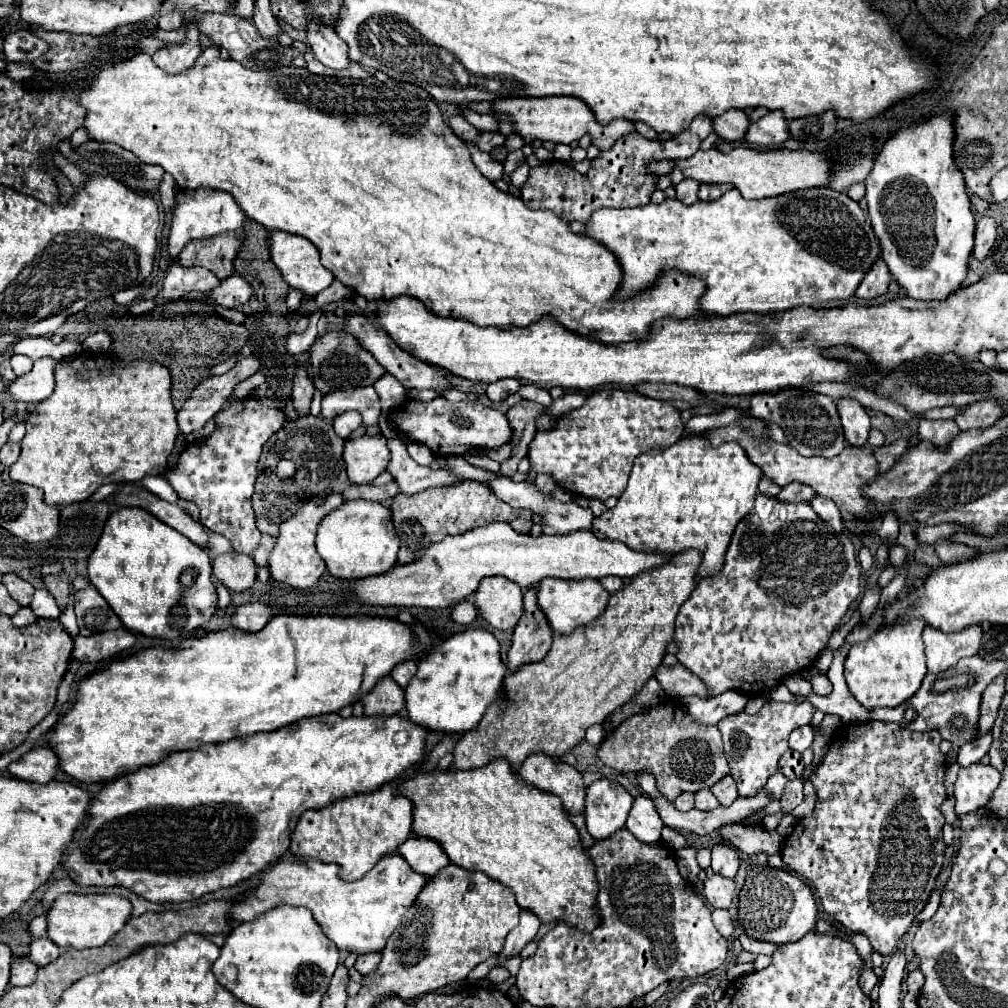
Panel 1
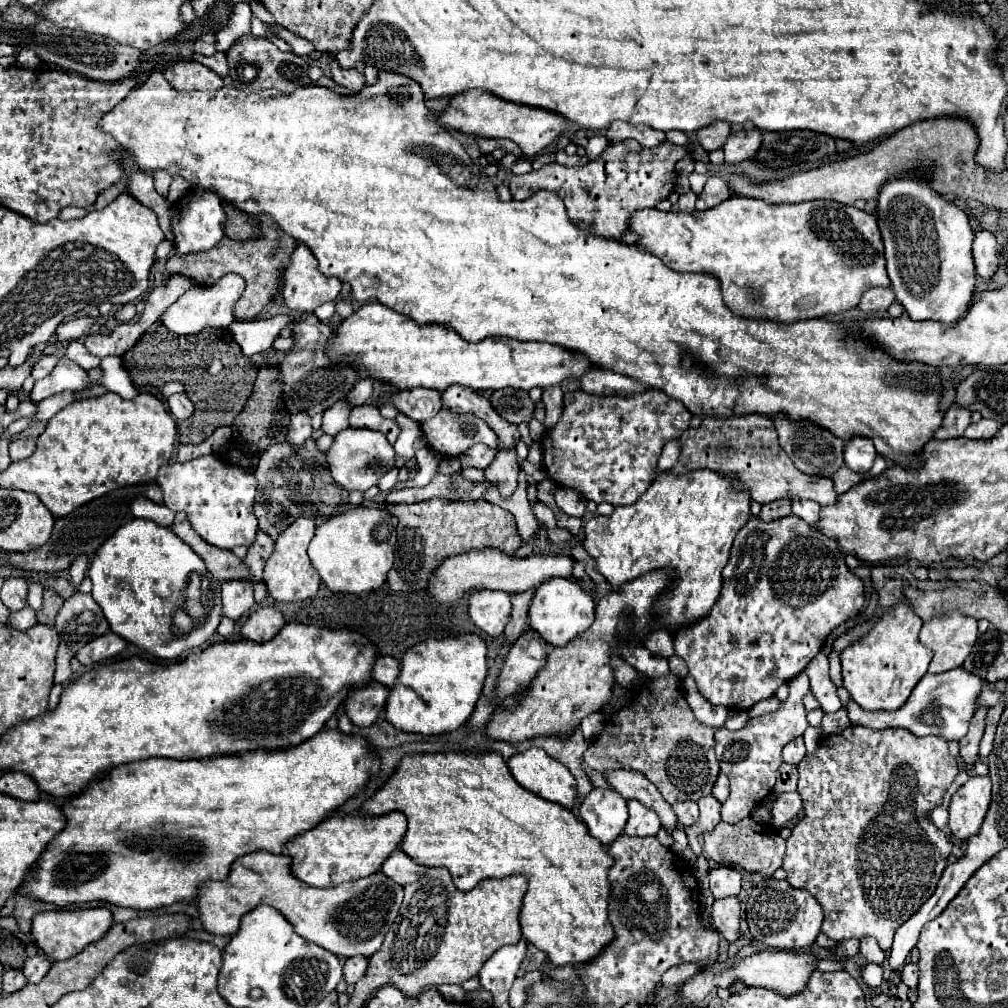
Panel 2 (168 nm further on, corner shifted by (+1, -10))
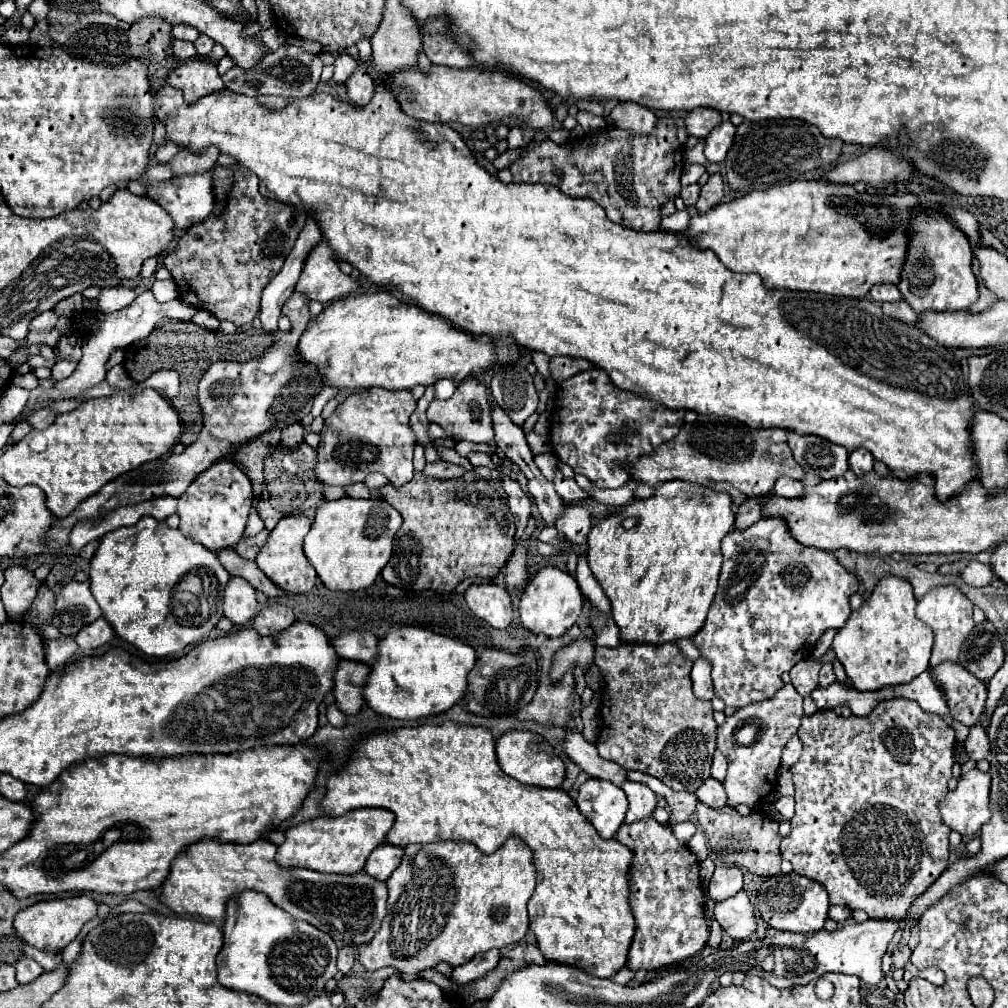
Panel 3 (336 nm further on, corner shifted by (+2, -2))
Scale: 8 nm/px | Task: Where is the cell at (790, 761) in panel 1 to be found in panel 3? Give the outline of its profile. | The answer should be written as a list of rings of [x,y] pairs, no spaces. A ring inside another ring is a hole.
[[[785,766],[779,768],[776,785],[778,793],[782,796],[794,796],[795,788],[789,768],[785,768]]]

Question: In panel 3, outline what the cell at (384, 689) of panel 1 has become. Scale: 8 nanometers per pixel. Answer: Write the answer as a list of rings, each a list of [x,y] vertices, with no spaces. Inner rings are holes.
[[[339,660],[339,666],[333,676],[333,694],[337,700],[337,708],[347,714],[355,716],[361,706],[363,706],[363,686],[367,680],[369,668],[363,662],[353,662],[353,660]]]

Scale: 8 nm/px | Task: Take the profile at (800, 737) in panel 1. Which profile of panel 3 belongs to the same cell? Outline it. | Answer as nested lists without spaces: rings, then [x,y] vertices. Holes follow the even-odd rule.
[[[793,736],[793,738],[787,742],[787,746],[783,748],[781,764],[787,766],[787,768],[791,768],[791,766],[799,760],[799,756],[801,756],[801,740],[799,740],[797,736]]]

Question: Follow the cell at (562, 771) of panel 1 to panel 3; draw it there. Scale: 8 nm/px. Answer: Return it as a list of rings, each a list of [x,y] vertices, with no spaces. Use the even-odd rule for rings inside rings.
[[[509,730],[497,740],[497,762],[505,774],[511,778],[531,784],[531,786],[541,786],[541,788],[559,788],[561,782],[565,780],[565,764],[555,752],[555,748],[539,734],[527,732],[527,730]]]

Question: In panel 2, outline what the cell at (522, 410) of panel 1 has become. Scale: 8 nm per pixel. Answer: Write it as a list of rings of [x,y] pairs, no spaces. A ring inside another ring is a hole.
[[[498,448],[494,462],[484,472],[486,480],[500,482],[502,496],[510,496],[518,484],[518,474],[520,474],[516,448]]]

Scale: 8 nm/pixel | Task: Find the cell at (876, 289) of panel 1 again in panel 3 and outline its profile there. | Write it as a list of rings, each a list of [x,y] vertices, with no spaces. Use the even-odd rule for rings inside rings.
[[[879,284],[875,288],[871,288],[871,300],[875,302],[897,302],[901,300],[901,292],[897,286],[893,284]]]

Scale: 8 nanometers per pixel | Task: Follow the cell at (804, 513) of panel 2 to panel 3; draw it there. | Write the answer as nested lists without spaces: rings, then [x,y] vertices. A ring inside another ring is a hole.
[[[779,476],[777,478],[777,484],[775,484],[775,490],[779,496],[785,496],[785,498],[795,498],[795,496],[803,496],[803,484],[791,476]]]

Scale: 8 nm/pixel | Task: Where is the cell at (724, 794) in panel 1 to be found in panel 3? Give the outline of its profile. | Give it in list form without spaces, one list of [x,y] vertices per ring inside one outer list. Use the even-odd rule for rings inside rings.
[[[715,750],[715,756],[713,756],[713,766],[711,766],[711,776],[717,778],[719,782],[725,780],[725,772],[727,772],[727,758]]]

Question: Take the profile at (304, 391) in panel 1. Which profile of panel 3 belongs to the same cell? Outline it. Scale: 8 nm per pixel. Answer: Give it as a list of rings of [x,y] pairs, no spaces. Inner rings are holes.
[[[291,424],[281,430],[281,448],[291,450],[303,442],[303,426],[301,424]]]

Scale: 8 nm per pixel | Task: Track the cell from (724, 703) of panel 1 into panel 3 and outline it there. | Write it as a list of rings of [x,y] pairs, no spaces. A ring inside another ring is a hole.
[[[697,658],[691,670],[691,680],[693,680],[693,692],[701,700],[711,700],[713,698],[713,680],[711,680],[711,662],[707,658]]]

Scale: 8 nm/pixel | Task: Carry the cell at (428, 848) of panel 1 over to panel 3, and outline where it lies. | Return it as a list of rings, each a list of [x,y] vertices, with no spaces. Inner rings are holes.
[[[379,844],[379,848],[375,848],[363,870],[367,870],[369,876],[375,876],[377,880],[387,880],[389,874],[399,866],[403,856],[403,848],[399,846],[391,846],[391,844]]]

